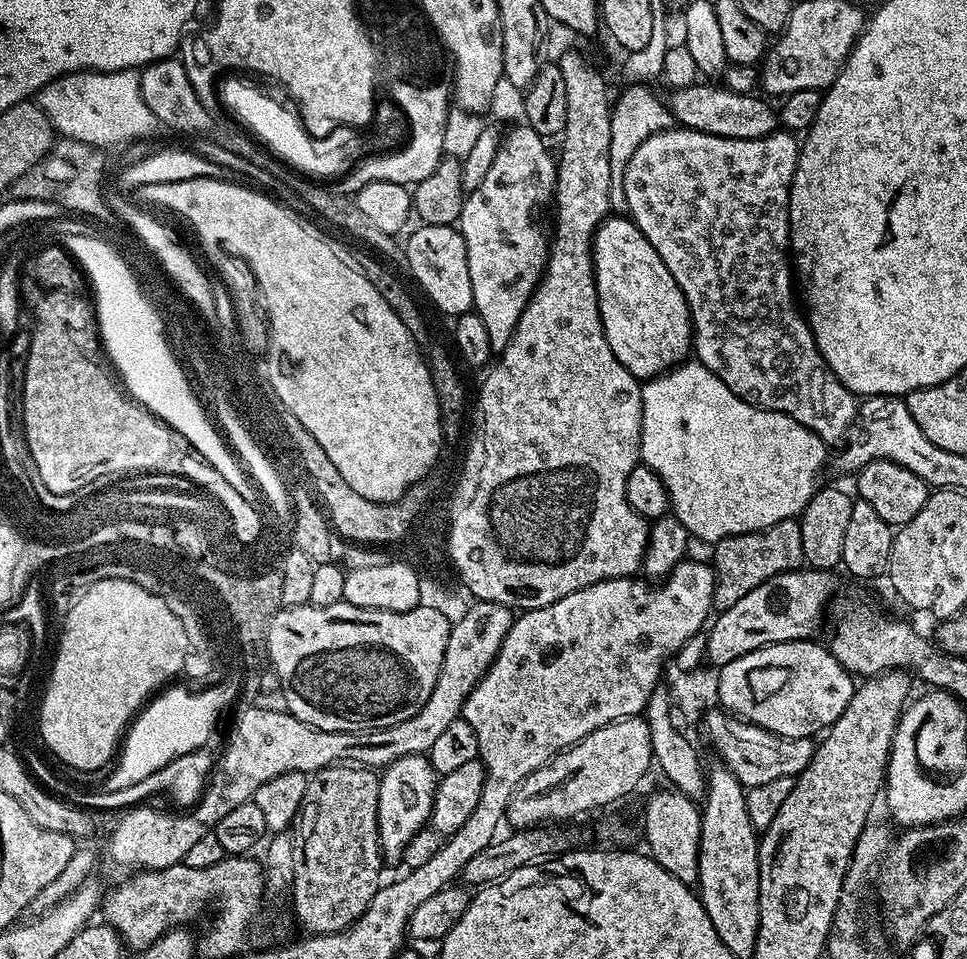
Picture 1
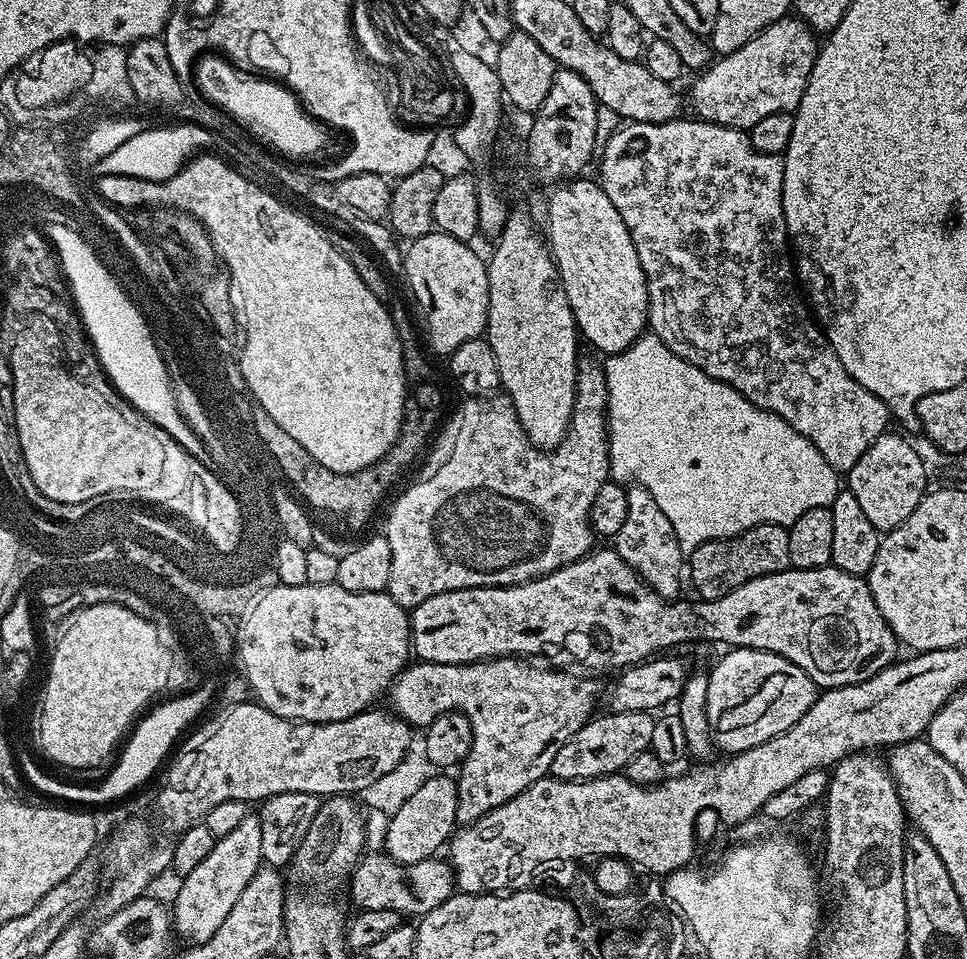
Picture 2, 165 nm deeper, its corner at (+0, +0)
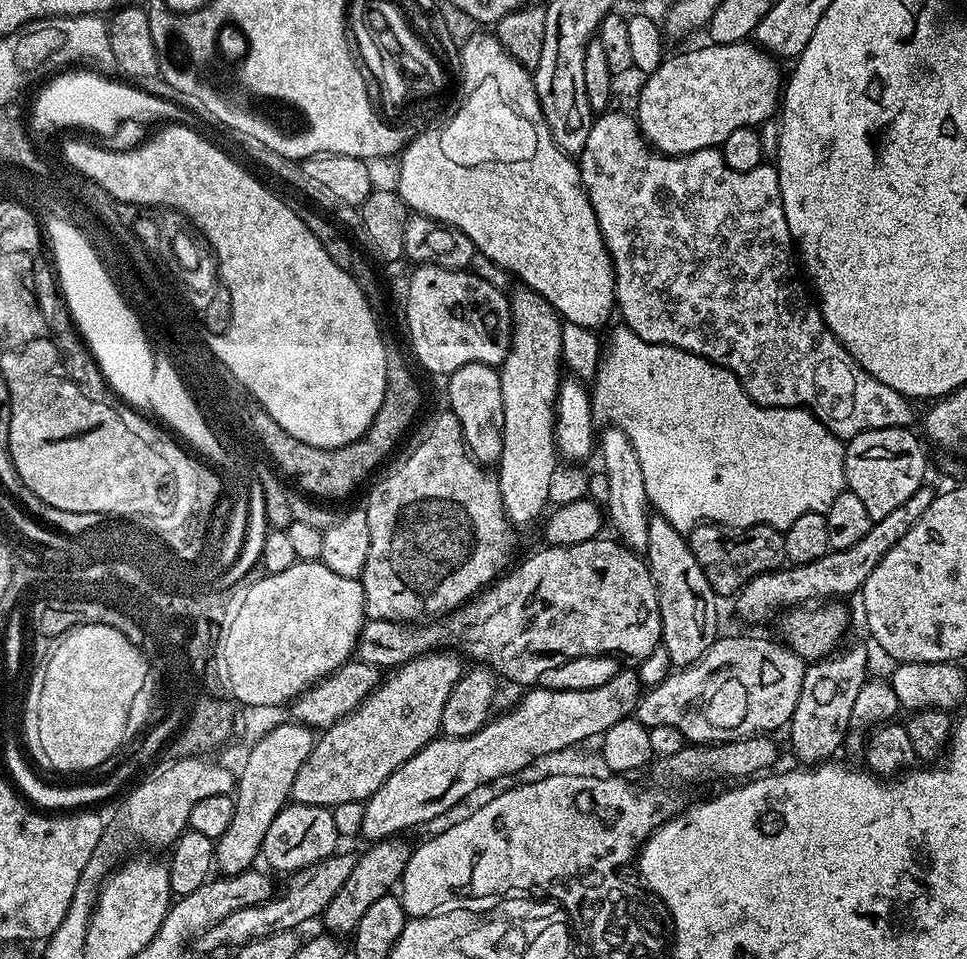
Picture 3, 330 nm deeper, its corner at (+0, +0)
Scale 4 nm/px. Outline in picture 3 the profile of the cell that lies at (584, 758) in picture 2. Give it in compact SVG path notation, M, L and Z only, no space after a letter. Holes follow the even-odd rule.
M721 635L706 650L706 654L696 664L691 664L688 668L673 671L664 681L655 687L649 687L640 697L639 704L636 705L634 718L642 722L648 729L654 726L678 726L682 730L685 741L694 744L720 744L724 740L741 740L743 736L754 736L757 734L775 733L775 728L780 728L791 721L794 714L794 706L798 706L798 694L802 690L802 678L804 677L805 661L801 660L791 648L783 643L775 644L772 640L763 640L760 636L724 636Z

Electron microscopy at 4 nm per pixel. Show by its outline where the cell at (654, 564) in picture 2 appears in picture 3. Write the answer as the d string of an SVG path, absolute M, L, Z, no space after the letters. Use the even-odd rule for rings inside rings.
M608 426L598 438L598 456L604 463L602 475L610 482L610 494L606 501L606 520L617 532L625 548L632 549L637 554L646 550L646 530L650 505L646 494L646 478L642 478L642 462L638 462L638 454L634 454L634 446L622 429Z

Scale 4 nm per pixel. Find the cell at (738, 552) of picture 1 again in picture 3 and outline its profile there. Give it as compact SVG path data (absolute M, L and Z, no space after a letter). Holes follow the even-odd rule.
M697 524L686 539L694 558L698 558L698 566L702 566L702 574L706 574L706 582L716 591L717 597L731 597L739 593L748 581L767 572L775 572L786 564L786 542L781 529L771 528L768 524L755 524L749 528L726 528L718 524Z

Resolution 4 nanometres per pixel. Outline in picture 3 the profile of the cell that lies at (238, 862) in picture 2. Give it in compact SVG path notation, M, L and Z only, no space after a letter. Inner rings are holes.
M287 723L270 729L249 750L248 757L244 760L244 769L238 772L234 789L234 818L230 818L226 834L222 834L216 841L215 867L222 870L223 875L237 876L257 863L264 847L266 830L270 830L272 819L289 803L294 778L298 778L302 762L306 762L306 758L312 753L313 729L304 724Z

